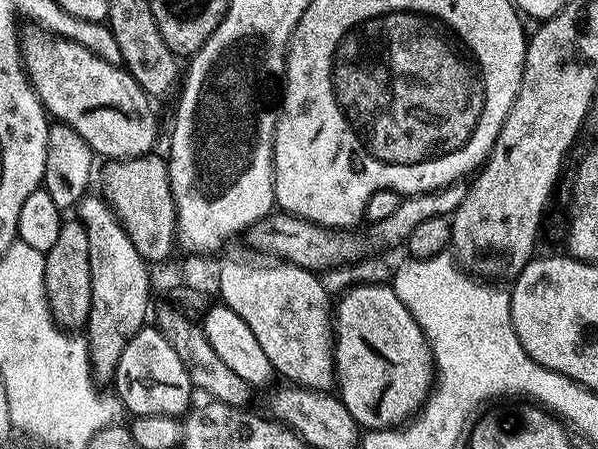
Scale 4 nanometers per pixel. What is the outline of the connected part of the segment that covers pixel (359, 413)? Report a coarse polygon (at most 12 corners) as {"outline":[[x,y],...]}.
{"outline":[[386,284],[336,306],[336,386],[359,427],[398,428],[434,354]]}

